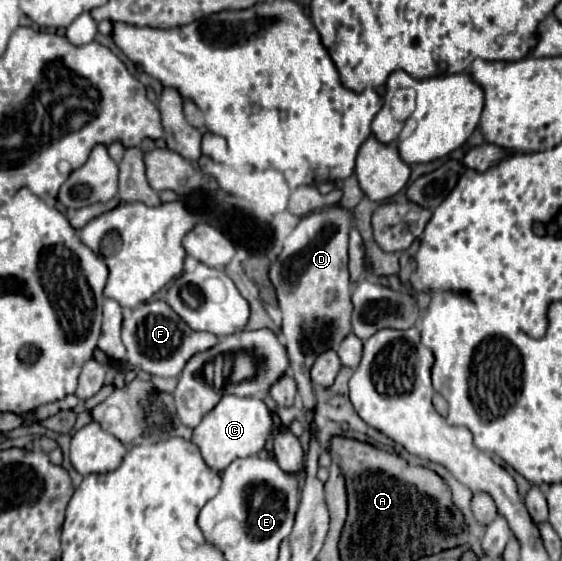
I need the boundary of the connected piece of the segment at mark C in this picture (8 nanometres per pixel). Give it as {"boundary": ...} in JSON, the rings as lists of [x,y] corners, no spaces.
{"boundary":[[[228,394],[206,414],[206,420],[194,428],[192,442],[200,448],[204,462],[212,470],[222,472],[236,458],[258,456],[264,450],[266,440],[272,436],[272,428],[272,412],[262,398],[240,398]]]}

